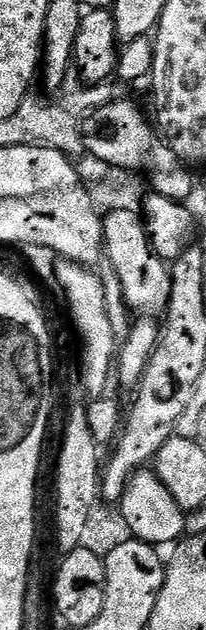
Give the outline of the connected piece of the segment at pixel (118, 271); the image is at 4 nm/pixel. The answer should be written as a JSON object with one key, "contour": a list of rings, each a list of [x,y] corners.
{"contour":[[[115,210],[103,216],[105,225],[104,255],[113,267],[125,300],[137,314],[161,314],[169,306],[171,272],[163,261],[153,253],[149,236],[145,233],[144,219],[131,210]]]}

